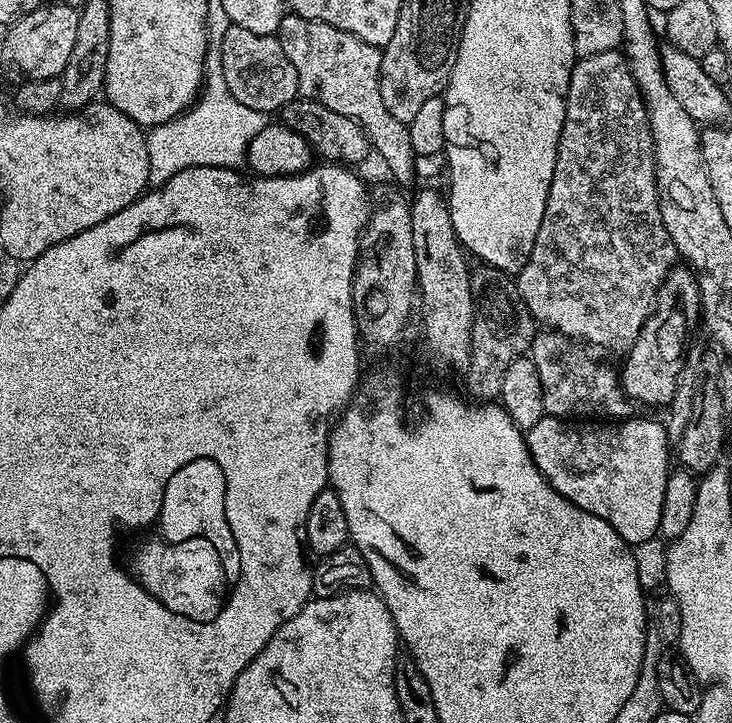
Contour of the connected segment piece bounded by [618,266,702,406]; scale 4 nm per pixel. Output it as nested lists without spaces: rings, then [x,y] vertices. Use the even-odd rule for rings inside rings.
[[[677,266],[656,292],[656,303],[646,318],[634,346],[623,357],[624,369],[618,375],[622,390],[628,399],[640,404],[672,403],[674,390],[678,386],[678,374],[684,365],[684,354],[690,347],[688,339],[701,323],[700,291],[696,273],[687,266]],[[640,403],[640,404],[639,404]]]

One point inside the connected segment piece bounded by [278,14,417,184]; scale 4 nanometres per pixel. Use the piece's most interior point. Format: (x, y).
(338, 71)

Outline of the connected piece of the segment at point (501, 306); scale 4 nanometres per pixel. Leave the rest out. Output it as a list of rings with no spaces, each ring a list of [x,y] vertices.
[[[487,266],[477,269],[472,272],[472,297],[476,299],[476,309],[470,358],[466,369],[469,392],[467,395],[480,402],[492,402],[500,395],[502,378],[506,378],[510,362],[514,362],[531,349],[538,326],[530,310],[526,310],[515,279],[509,273]]]

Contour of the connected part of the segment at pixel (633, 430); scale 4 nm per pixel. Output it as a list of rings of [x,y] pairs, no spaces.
[[[546,414],[538,422],[534,422],[532,428],[527,429],[526,439],[528,442],[528,449],[534,458],[534,462],[538,466],[538,470],[544,475],[544,479],[550,482],[550,486],[554,486],[554,490],[558,490],[558,494],[562,494],[574,506],[578,506],[582,510],[586,510],[590,514],[602,518],[610,526],[614,526],[614,530],[624,541],[626,541],[626,543],[628,543],[629,546],[635,546],[638,543],[646,542],[648,539],[655,537],[657,533],[659,533],[663,499],[666,493],[667,478],[670,473],[670,466],[668,466],[668,451],[670,451],[668,429],[663,423],[661,423],[661,421],[659,424],[656,420],[647,420],[646,417],[636,414],[620,423],[573,422],[568,418],[549,416]]]

